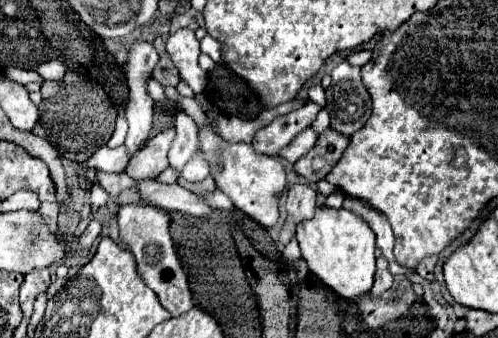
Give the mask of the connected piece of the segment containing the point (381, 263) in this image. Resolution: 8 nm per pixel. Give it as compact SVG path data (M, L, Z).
M384 257L376 259L376 277L374 277L374 285L366 295L382 295L386 289L390 289L392 285L392 273L388 271L388 261Z

